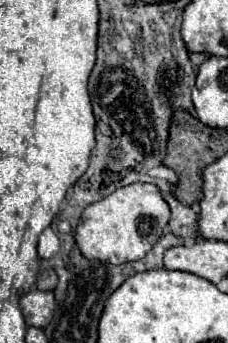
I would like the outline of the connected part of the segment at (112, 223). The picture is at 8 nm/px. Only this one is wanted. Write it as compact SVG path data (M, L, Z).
M133 183L115 189L111 195L83 209L75 241L83 257L99 259L103 263L123 265L127 261L137 261L147 255L147 251L161 237L163 227L169 221L169 205L159 195L159 189L149 183Z

